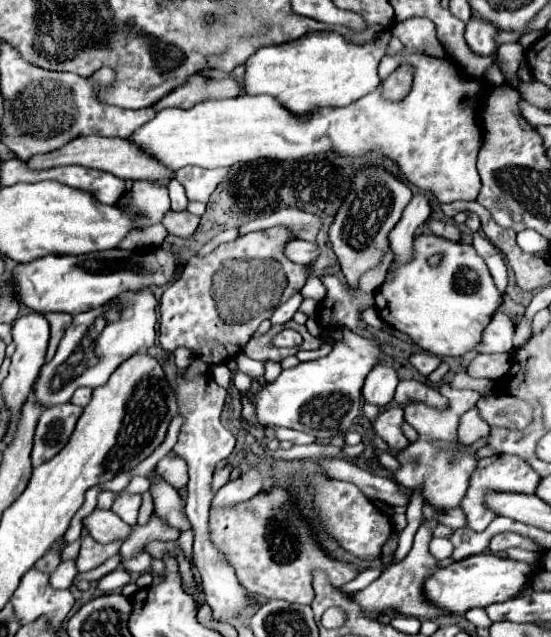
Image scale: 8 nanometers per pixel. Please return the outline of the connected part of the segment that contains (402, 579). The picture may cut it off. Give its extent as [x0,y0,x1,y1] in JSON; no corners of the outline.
[350,520,442,620]

